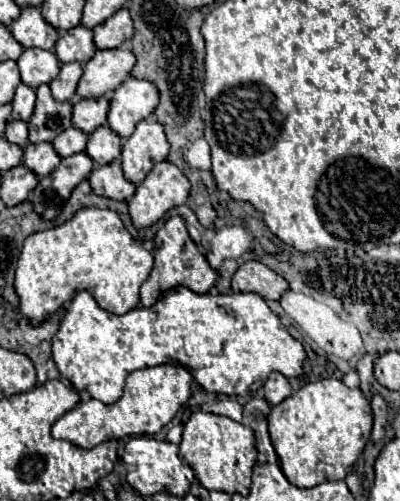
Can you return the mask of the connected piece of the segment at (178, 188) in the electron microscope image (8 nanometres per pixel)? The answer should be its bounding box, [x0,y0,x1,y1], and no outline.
[128,161,190,229]

